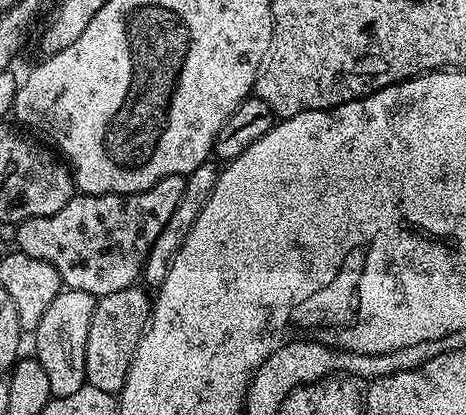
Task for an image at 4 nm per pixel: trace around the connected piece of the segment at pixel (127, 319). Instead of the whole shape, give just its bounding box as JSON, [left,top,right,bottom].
[86,284,152,396]

